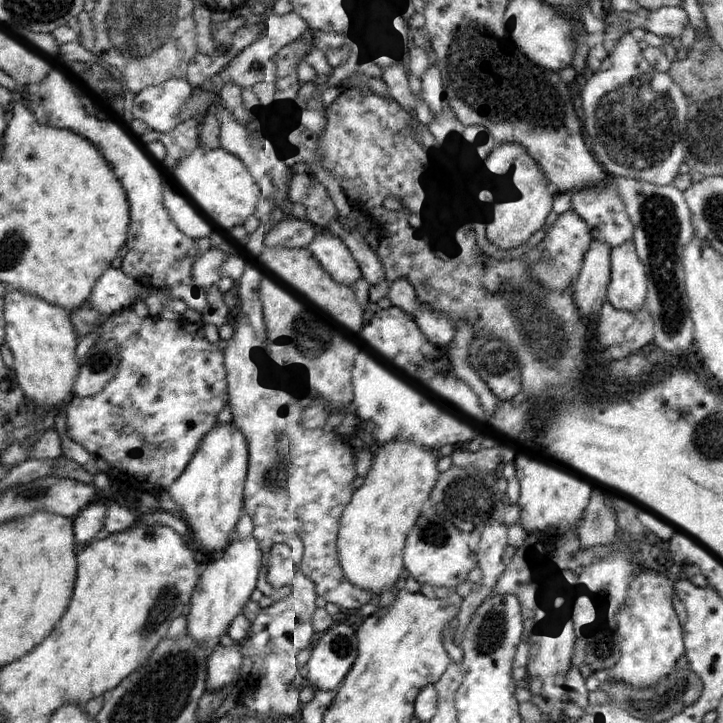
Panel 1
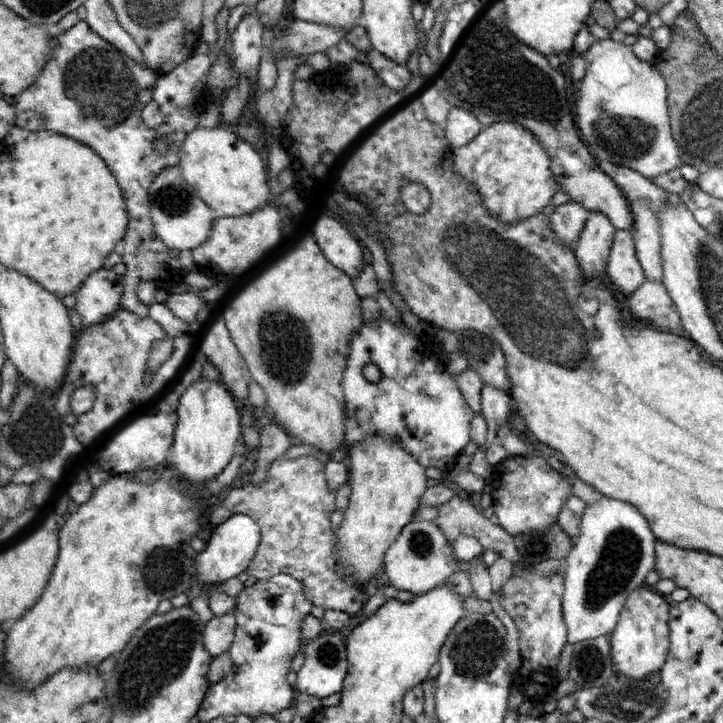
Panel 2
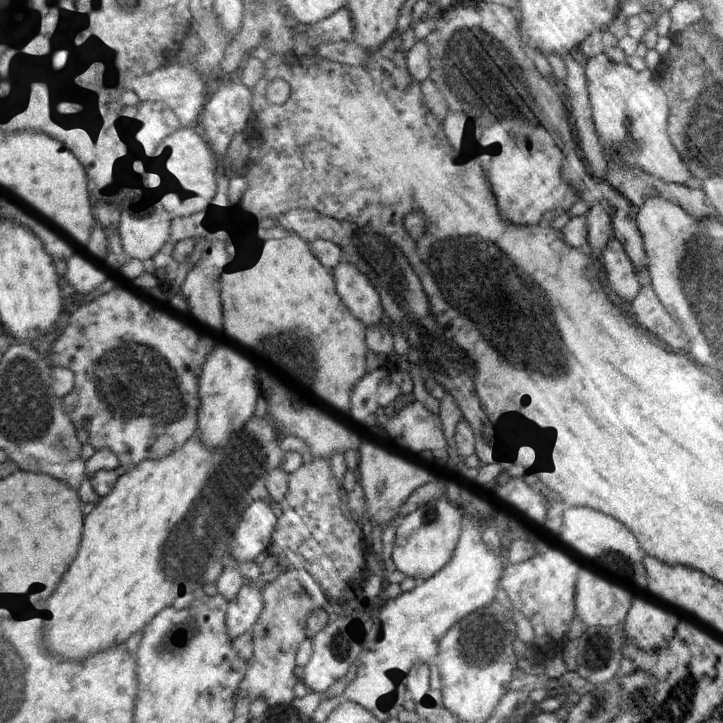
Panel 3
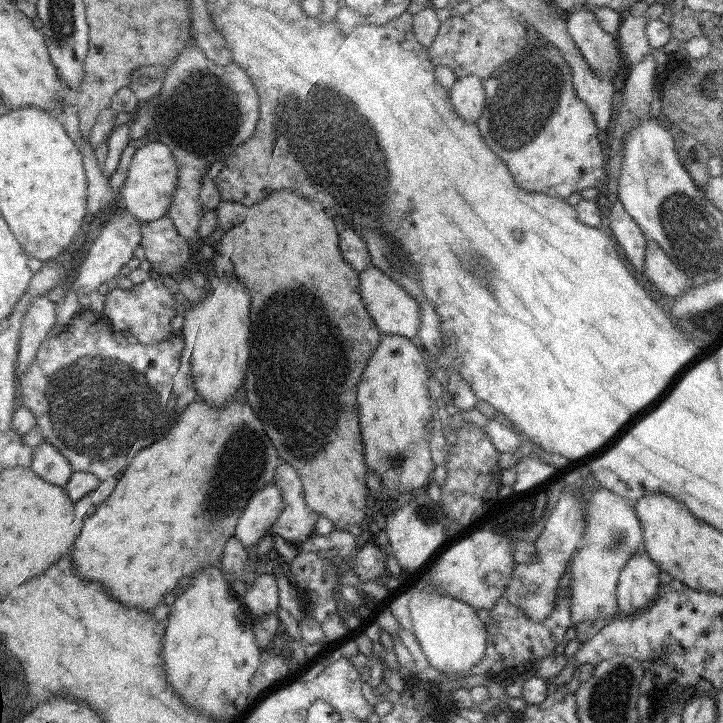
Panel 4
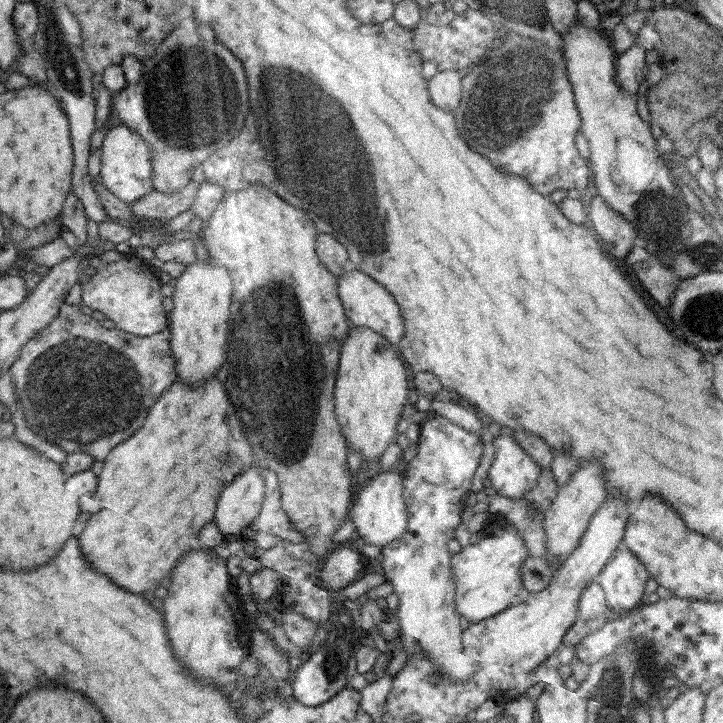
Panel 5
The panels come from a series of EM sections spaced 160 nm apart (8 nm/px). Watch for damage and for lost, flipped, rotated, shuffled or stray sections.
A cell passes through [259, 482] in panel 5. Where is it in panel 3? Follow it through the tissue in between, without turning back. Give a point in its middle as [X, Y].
[256, 531]

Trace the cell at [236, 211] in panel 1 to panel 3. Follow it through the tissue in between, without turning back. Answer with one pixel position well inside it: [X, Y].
[184, 177]

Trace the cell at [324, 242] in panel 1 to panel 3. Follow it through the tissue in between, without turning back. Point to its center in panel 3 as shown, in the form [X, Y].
[360, 295]

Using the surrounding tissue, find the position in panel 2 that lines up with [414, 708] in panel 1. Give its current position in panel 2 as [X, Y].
[405, 722]

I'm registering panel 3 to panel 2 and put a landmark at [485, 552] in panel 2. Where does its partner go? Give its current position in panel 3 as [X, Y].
[499, 538]

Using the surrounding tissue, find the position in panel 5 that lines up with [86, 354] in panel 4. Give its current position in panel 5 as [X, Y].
[80, 338]

